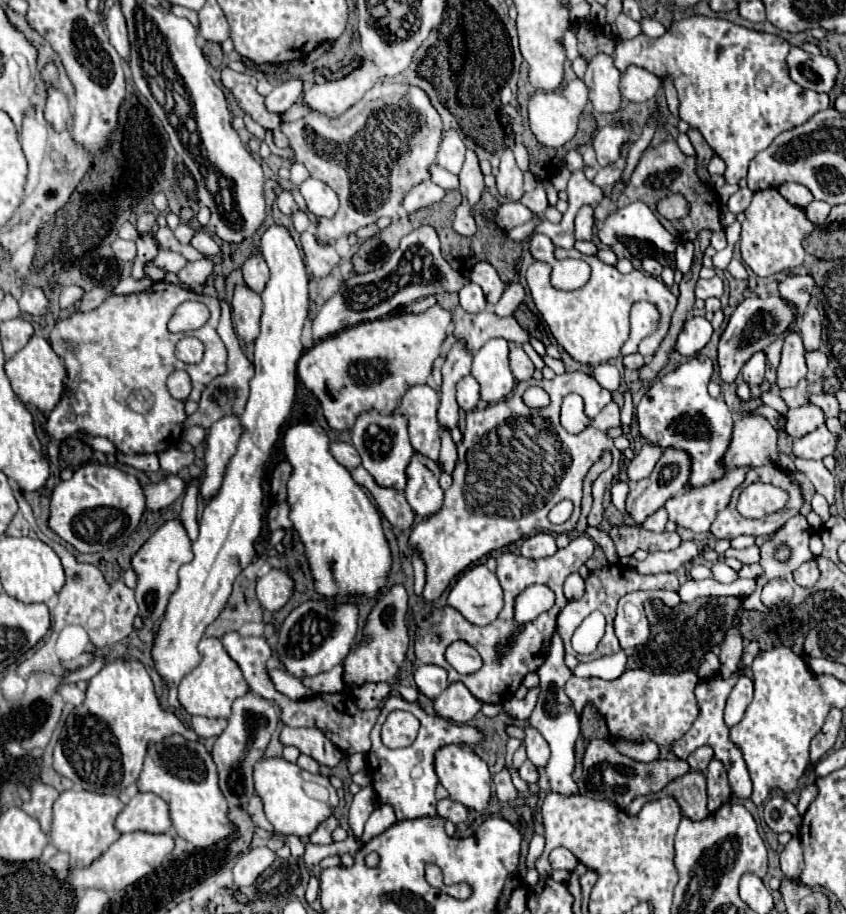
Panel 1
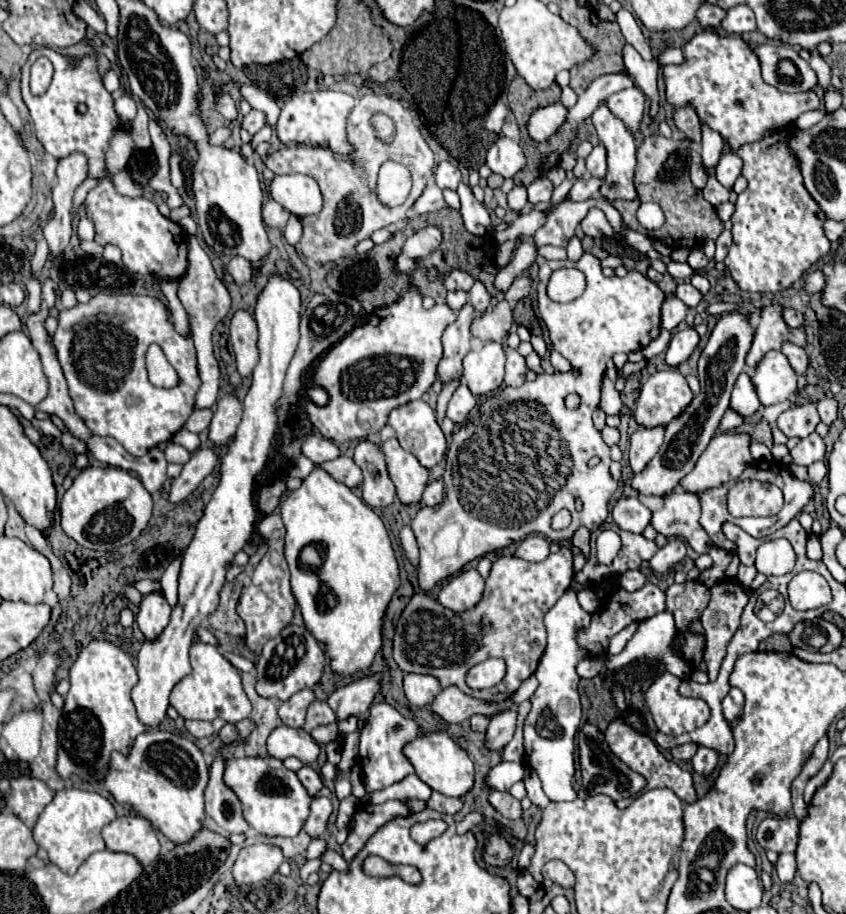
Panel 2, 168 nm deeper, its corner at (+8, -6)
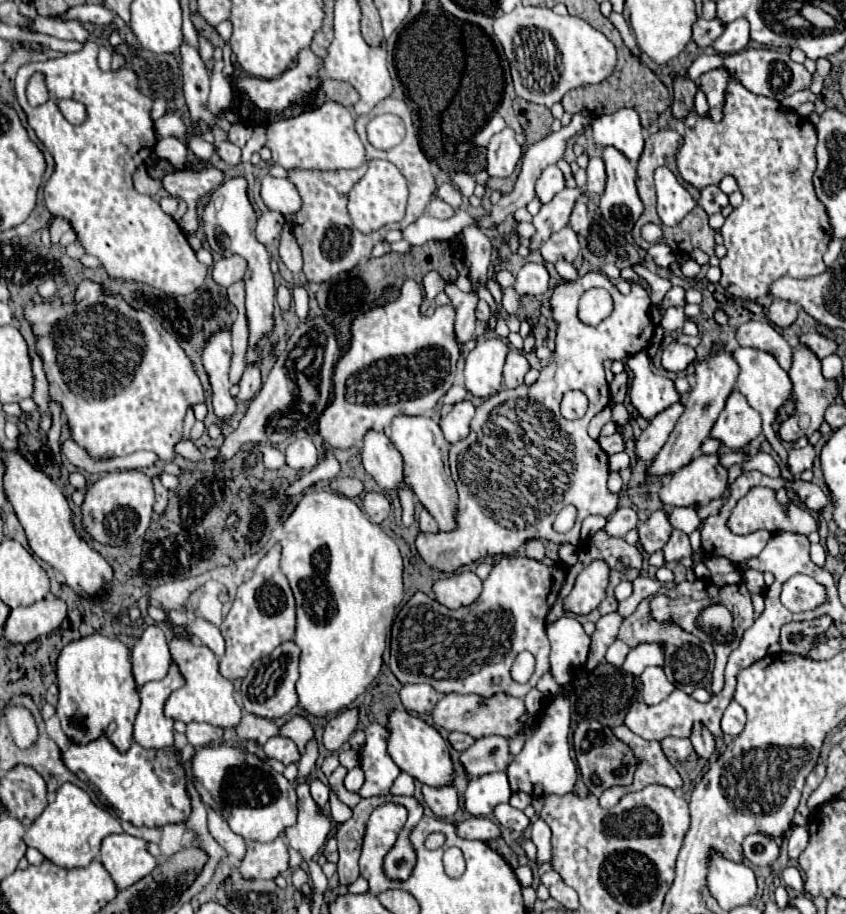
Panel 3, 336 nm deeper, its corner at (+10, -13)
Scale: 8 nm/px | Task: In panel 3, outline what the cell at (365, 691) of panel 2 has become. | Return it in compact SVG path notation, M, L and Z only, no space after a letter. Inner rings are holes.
M347 707L343 711L339 711L335 717L329 719L329 723L325 725L325 733L323 733L323 745L329 751L337 751L355 731L359 723L359 709L355 707Z

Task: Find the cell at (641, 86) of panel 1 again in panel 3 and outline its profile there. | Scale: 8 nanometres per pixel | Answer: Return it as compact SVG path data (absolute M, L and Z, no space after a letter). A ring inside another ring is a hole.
M623 107L613 115L599 115L593 121L593 137L599 147L617 147L631 163L637 163L643 151L645 131L635 109Z

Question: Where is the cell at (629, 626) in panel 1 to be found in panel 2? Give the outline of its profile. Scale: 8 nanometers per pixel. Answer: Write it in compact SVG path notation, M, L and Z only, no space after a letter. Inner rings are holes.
M633 622L633 624L629 624L627 628L623 628L619 634L615 634L613 638L611 638L611 642L609 642L609 654L613 656L613 654L619 654L623 648L625 648L625 644L633 638L633 634L635 634L635 630L637 630L637 624L639 622Z

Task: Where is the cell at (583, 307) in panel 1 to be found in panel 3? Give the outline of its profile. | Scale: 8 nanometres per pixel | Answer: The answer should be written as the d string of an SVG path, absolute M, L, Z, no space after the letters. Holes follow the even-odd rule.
M587 271L575 281L561 281L555 285L553 295L549 299L551 303L551 315L557 323L557 349L553 355L553 361L541 369L539 379L533 385L521 385L517 389L503 389L483 401L483 405L477 407L477 413L471 421L471 433L467 439L457 441L451 445L449 451L449 467L451 475L457 487L457 527L449 533L437 531L437 533L419 533L415 539L415 547L419 557L433 569L443 573L453 573L463 565L469 565L481 557L487 555L507 555L515 553L523 543L529 539L547 539L557 545L571 543L579 545L579 529L585 517L589 515L603 515L609 517L617 509L619 497L607 489L607 453L599 447L595 439L589 437L587 425L603 407L609 405L609 387L605 381L605 359L627 359L639 351L645 351L653 343L655 335L655 323L651 319L651 299L647 289L633 281L631 293L623 295L603 273ZM591 287L603 287L611 293L615 309L613 313L601 321L597 327L585 325L577 315L577 305L581 295ZM579 389L589 397L589 409L583 419L567 421L559 413L559 403L565 391ZM567 507L577 507L577 521L575 527L567 533L555 533L553 531L553 519L557 513Z

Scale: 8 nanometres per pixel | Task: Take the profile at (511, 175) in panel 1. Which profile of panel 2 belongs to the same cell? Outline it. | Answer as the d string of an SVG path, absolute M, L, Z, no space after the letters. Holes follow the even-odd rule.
M501 134L487 152L487 166L495 174L501 174L503 178L515 176L525 166L525 156L523 156L521 144L511 140L509 136Z

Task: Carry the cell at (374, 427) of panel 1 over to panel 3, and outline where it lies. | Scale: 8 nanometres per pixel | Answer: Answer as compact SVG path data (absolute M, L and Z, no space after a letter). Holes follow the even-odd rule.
M371 491L371 493L367 493L365 499L363 499L363 509L365 509L365 513L371 517L371 521L381 523L381 521L385 521L385 519L389 517L389 513L391 513L391 503L389 503L389 499L387 499L383 493Z

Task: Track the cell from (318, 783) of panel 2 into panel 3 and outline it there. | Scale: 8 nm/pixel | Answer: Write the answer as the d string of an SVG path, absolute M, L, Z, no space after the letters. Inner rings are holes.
M299 783L295 789L299 797L299 815L297 825L287 829L287 837L289 845L297 849L305 861L311 861L311 857L325 845L333 825L325 815L319 815L317 805L309 795L309 783Z

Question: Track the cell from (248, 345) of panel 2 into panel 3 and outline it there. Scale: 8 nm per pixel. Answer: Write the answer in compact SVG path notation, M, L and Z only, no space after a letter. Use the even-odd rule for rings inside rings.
M251 363L245 367L241 381L239 381L239 401L249 401L257 391L261 389L261 371L259 371L259 363Z

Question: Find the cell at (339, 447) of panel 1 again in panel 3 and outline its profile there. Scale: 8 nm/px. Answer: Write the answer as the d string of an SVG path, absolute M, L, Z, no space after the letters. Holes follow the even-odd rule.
M295 439L287 451L287 465L293 469L313 469L319 463L319 449L311 439Z

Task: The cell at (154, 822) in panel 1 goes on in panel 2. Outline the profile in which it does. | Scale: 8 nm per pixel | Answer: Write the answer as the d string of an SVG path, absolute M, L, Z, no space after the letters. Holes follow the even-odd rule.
M119 816L103 828L103 840L111 852L127 852L143 866L159 856L159 842L155 828L143 816Z

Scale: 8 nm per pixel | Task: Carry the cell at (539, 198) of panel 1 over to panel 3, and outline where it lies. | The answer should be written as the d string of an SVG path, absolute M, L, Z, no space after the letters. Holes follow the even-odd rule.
M551 165L543 171L541 179L537 181L535 185L535 193L537 193L537 199L541 203L549 203L561 189L565 187L565 177L563 173L559 171L557 165Z

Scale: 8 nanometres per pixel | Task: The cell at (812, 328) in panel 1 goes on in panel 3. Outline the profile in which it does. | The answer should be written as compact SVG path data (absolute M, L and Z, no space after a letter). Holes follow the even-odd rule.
M775 299L773 305L769 307L769 321L775 323L777 327L785 329L789 325L793 325L797 321L797 315L799 315L799 307L791 301L783 301L783 299Z

